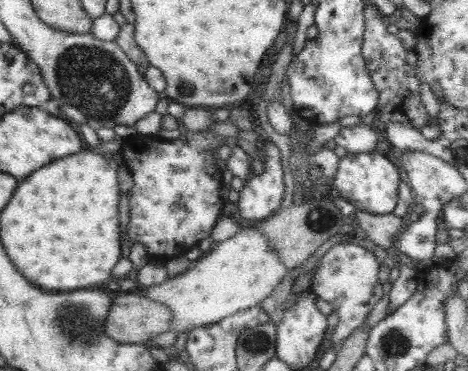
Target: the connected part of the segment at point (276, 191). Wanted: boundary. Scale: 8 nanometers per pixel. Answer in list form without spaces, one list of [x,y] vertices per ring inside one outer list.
[[[271,140],[265,141],[264,171],[245,180],[236,201],[236,215],[240,219],[260,222],[275,214],[281,207],[285,184],[279,148]]]

